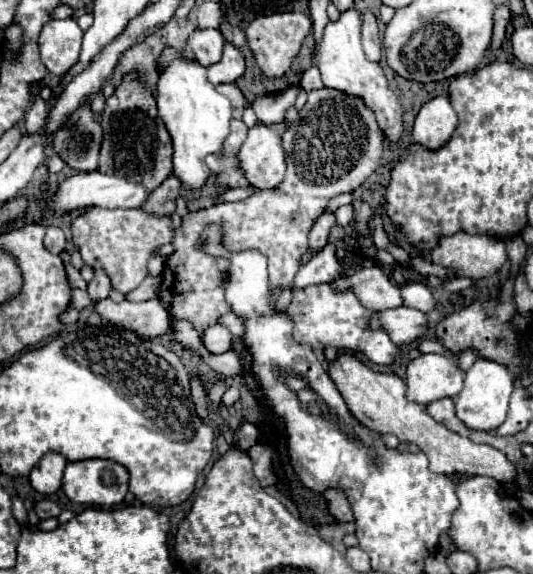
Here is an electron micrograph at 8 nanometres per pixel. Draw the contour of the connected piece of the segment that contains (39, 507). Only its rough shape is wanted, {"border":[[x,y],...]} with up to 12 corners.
{"border":[[53,500],[35,504],[35,512],[41,520],[61,514],[61,508]]}

